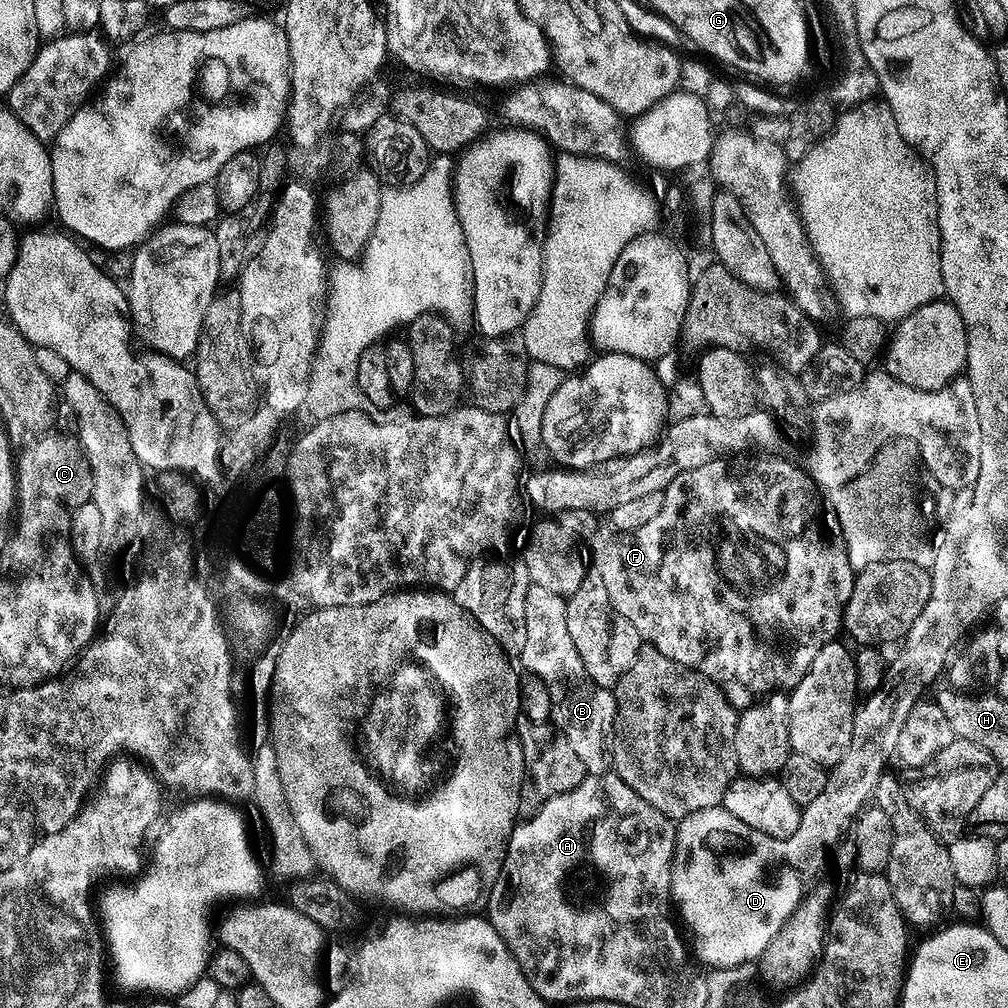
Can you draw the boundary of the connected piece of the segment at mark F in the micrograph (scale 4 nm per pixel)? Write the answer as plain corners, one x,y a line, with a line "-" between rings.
756,454
760,456
745,455
743,458
721,458
719,460
711,460
706,462
706,466
698,466
694,470
686,470
682,474
678,474
678,478
674,478
674,482
670,482
670,486
664,489
664,505
658,518
654,518
651,522
646,522
646,526
642,526
642,530
634,530
633,532
617,532
609,531
609,536
593,535
590,540
592,552
590,548
590,564
595,571
602,574
602,580
606,582
606,590
610,593
610,602
614,602
614,606
618,610
618,614
622,614
622,618
626,618
626,622
630,622
630,626
634,626
634,630
638,630
641,641
647,647
656,648
662,654
666,654
666,658
674,658
674,662
678,662
687,668
693,668
698,674
702,674
706,678
710,678
710,682
714,682
722,690
722,694
726,694
728,701
738,710
751,708
753,704
763,701
774,692
781,690
791,690
794,686
798,686
798,682
802,682
802,678
806,674
806,670
810,670
810,665
814,663
814,657
817,656
818,650
822,650
822,646
829,644
831,640
837,639
841,635
844,627
844,608
850,602
851,591
854,590
857,571
850,566
850,558
848,552
839,539
827,540
824,532
820,529
820,496
818,485
815,480
808,474
803,467
795,468
788,460
782,460
776,456
778,454

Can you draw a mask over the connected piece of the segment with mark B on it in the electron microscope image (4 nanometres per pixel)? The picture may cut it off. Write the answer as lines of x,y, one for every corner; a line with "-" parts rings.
529,583
526,590
526,646
518,654
518,660
524,663
525,673
537,676
548,687
552,707
551,723
564,733
566,742
570,742
574,754
578,754
582,761
585,773
599,774
610,768
610,741
616,717
616,698
613,689
593,684
590,674
586,674
586,666
582,666
582,657
578,655
578,650
570,639
570,629
566,627
567,605
565,597
553,594
543,586

